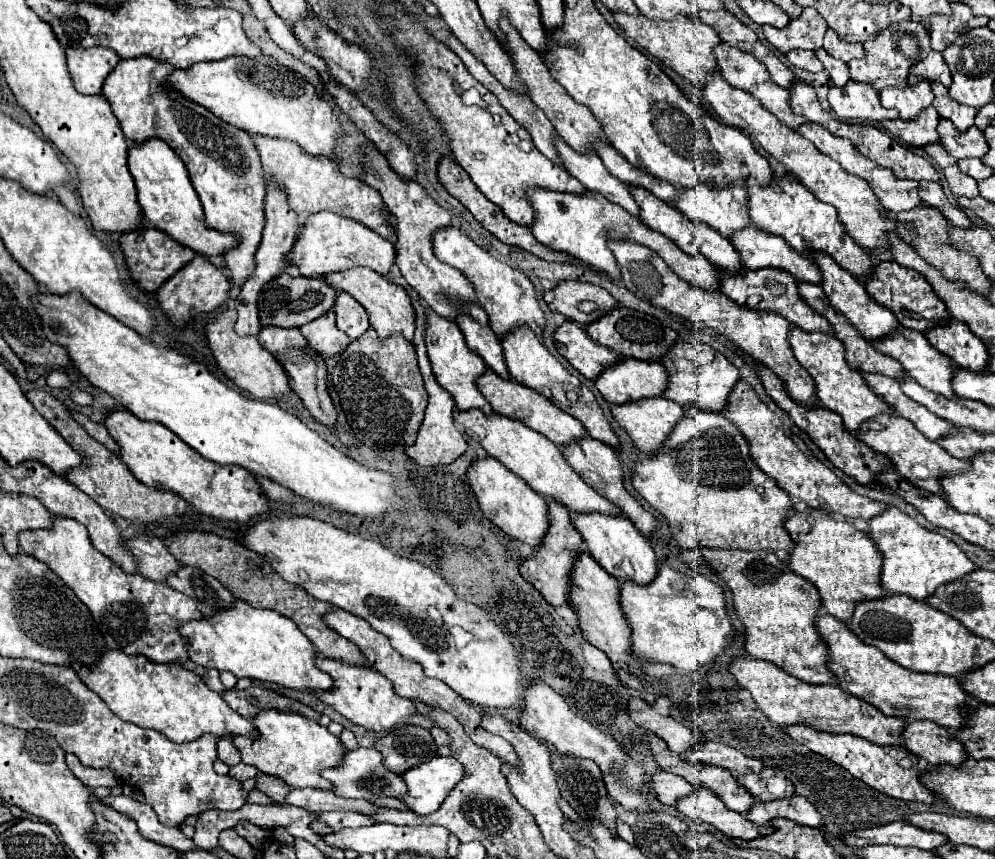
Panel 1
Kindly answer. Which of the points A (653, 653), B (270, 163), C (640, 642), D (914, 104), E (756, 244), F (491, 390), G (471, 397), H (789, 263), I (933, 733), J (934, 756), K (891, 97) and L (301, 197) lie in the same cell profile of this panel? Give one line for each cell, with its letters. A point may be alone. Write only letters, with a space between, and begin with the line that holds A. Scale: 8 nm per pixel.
A C
B L
D K
E H
F
G
I J

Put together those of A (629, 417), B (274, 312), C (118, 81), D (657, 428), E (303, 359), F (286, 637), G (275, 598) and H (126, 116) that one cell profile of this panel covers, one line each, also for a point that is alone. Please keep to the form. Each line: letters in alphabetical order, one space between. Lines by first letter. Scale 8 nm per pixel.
A D
B
C H
E
F
G

